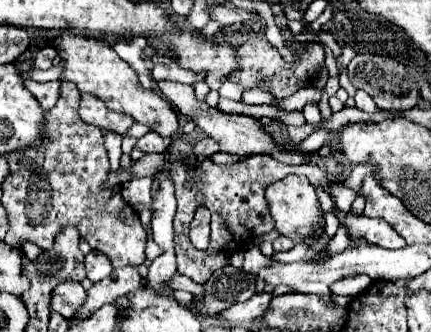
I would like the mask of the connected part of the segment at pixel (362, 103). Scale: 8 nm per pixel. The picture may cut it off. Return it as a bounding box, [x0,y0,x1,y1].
[354,90,376,113]

